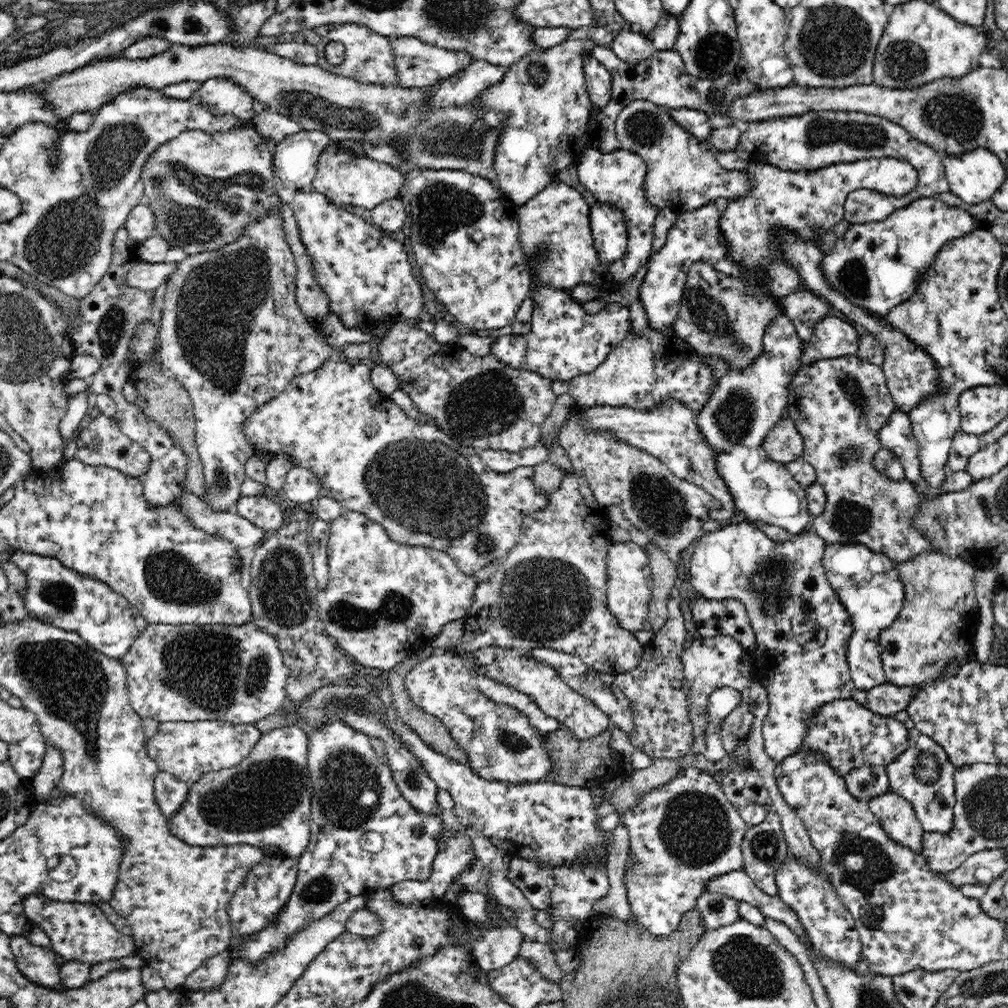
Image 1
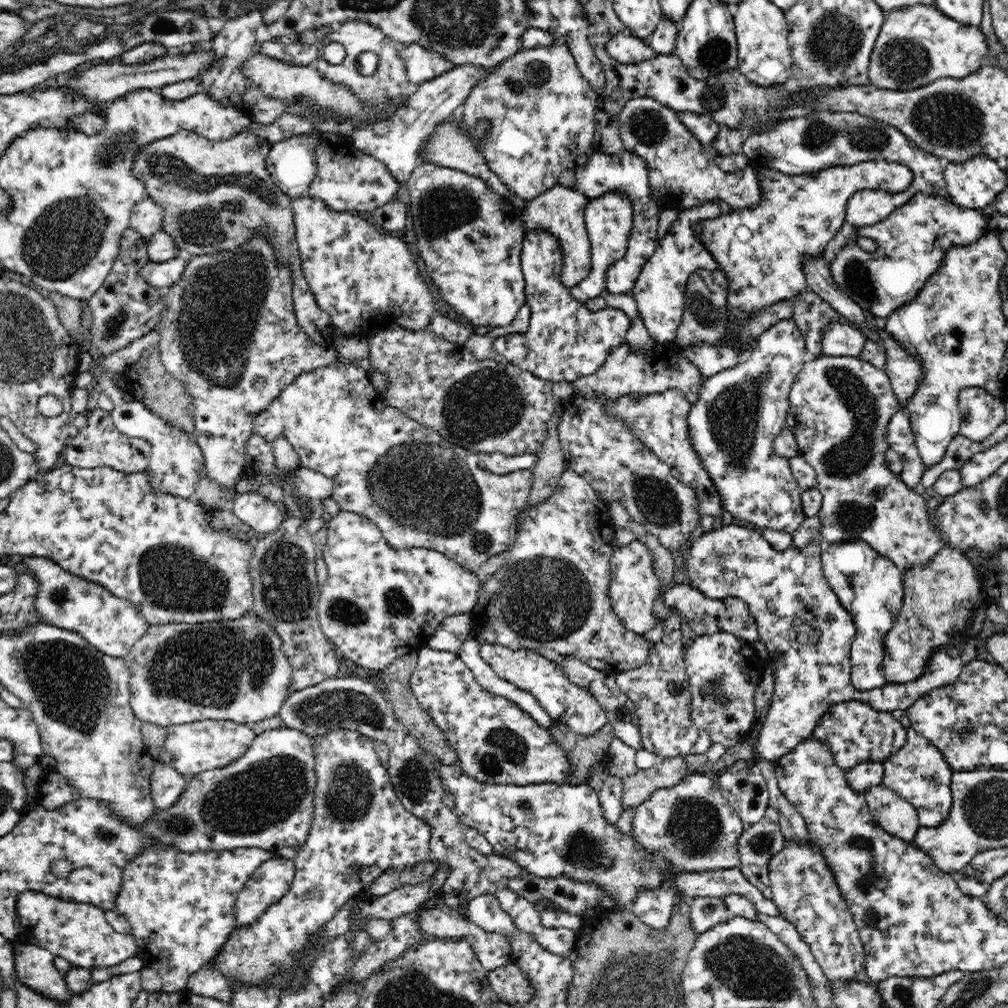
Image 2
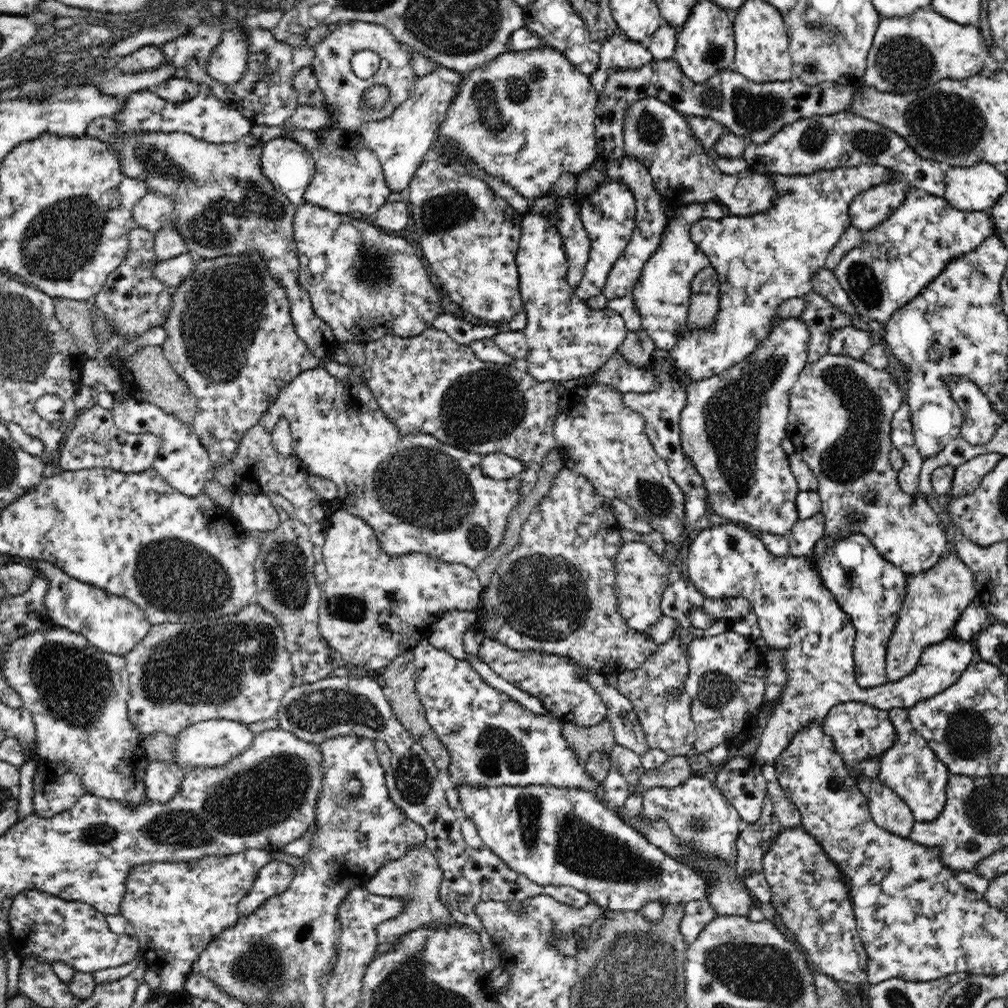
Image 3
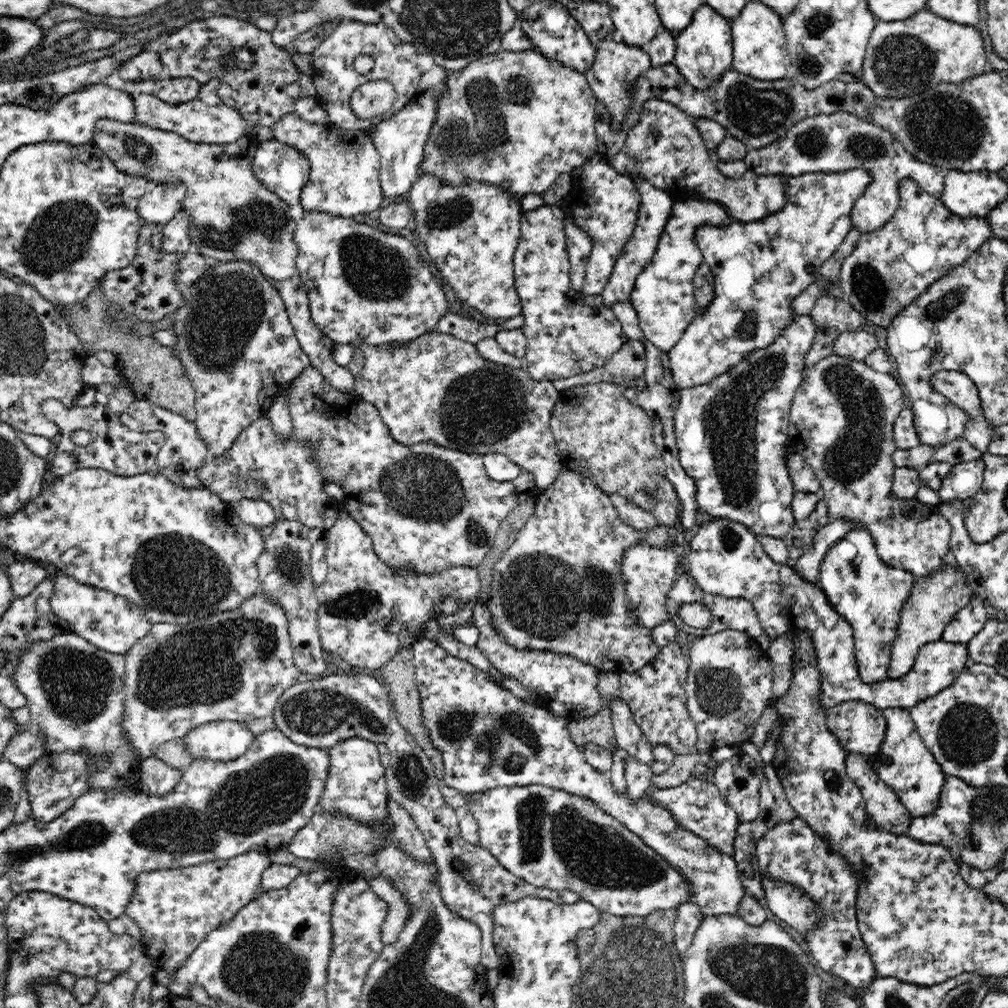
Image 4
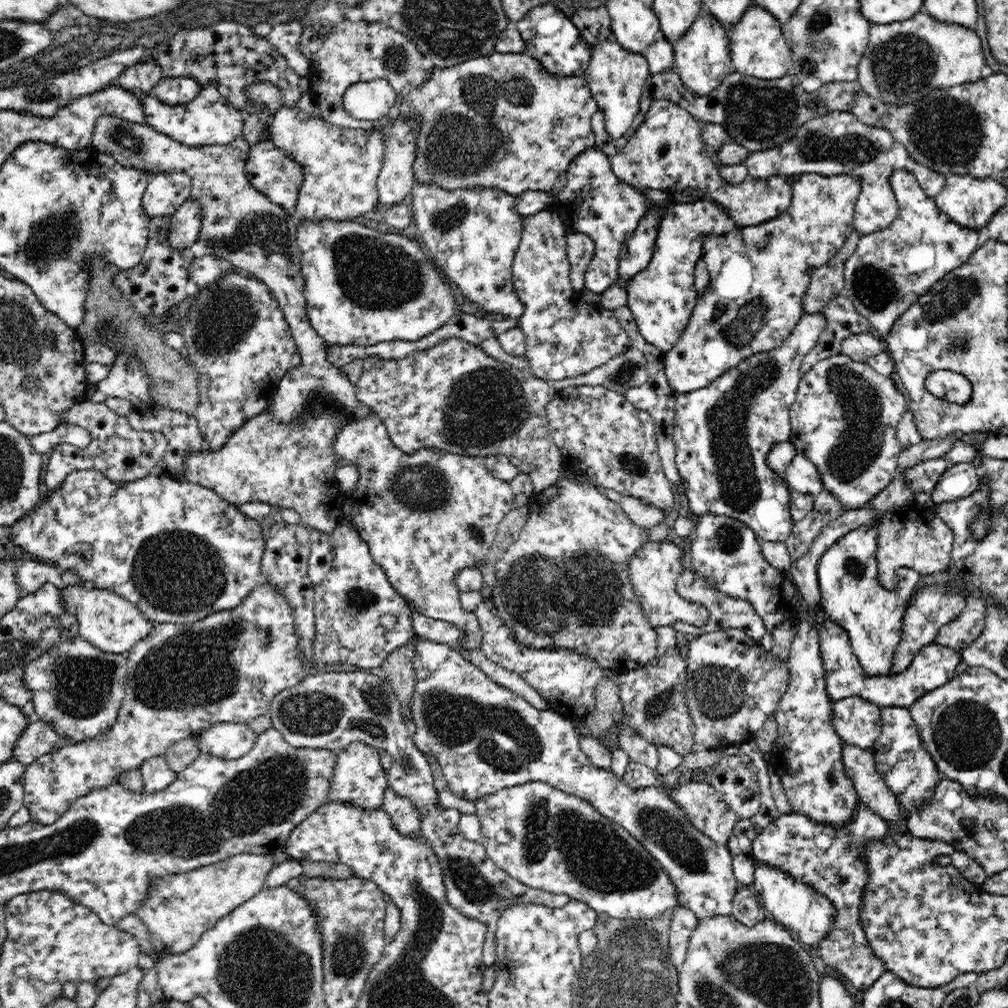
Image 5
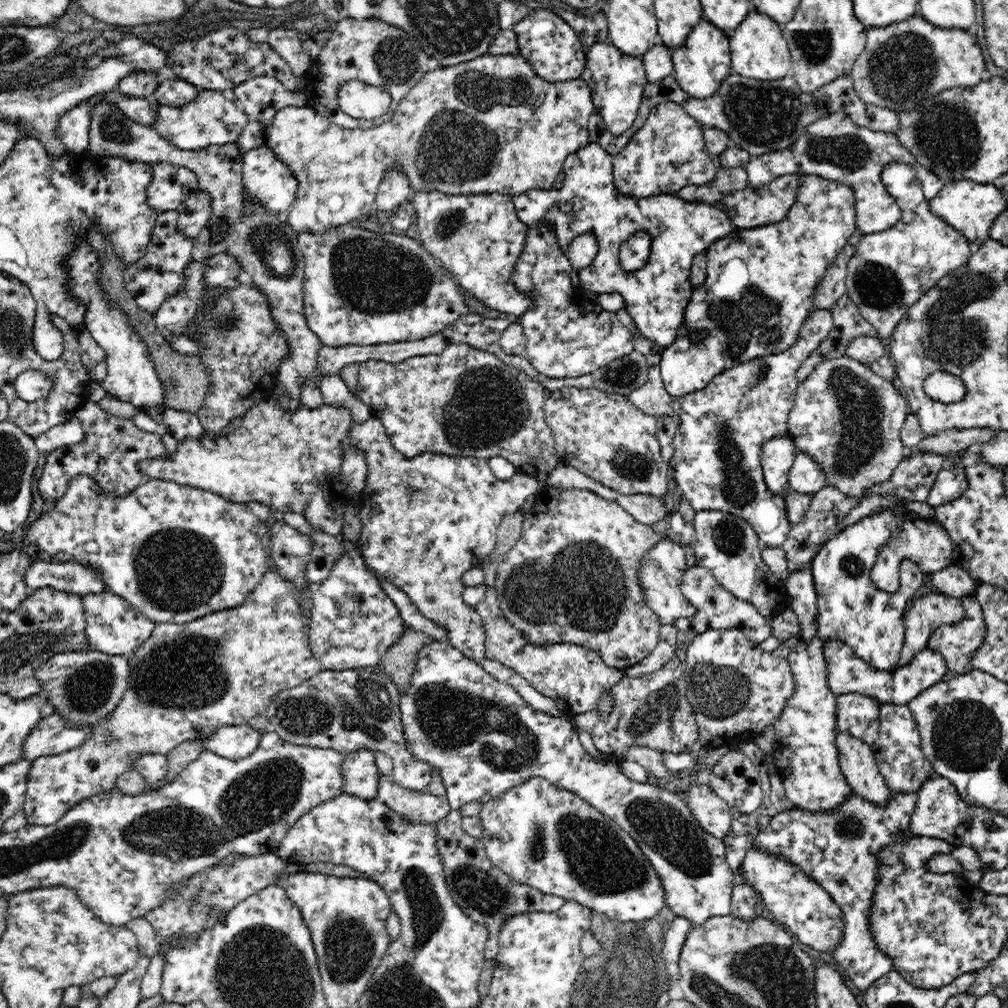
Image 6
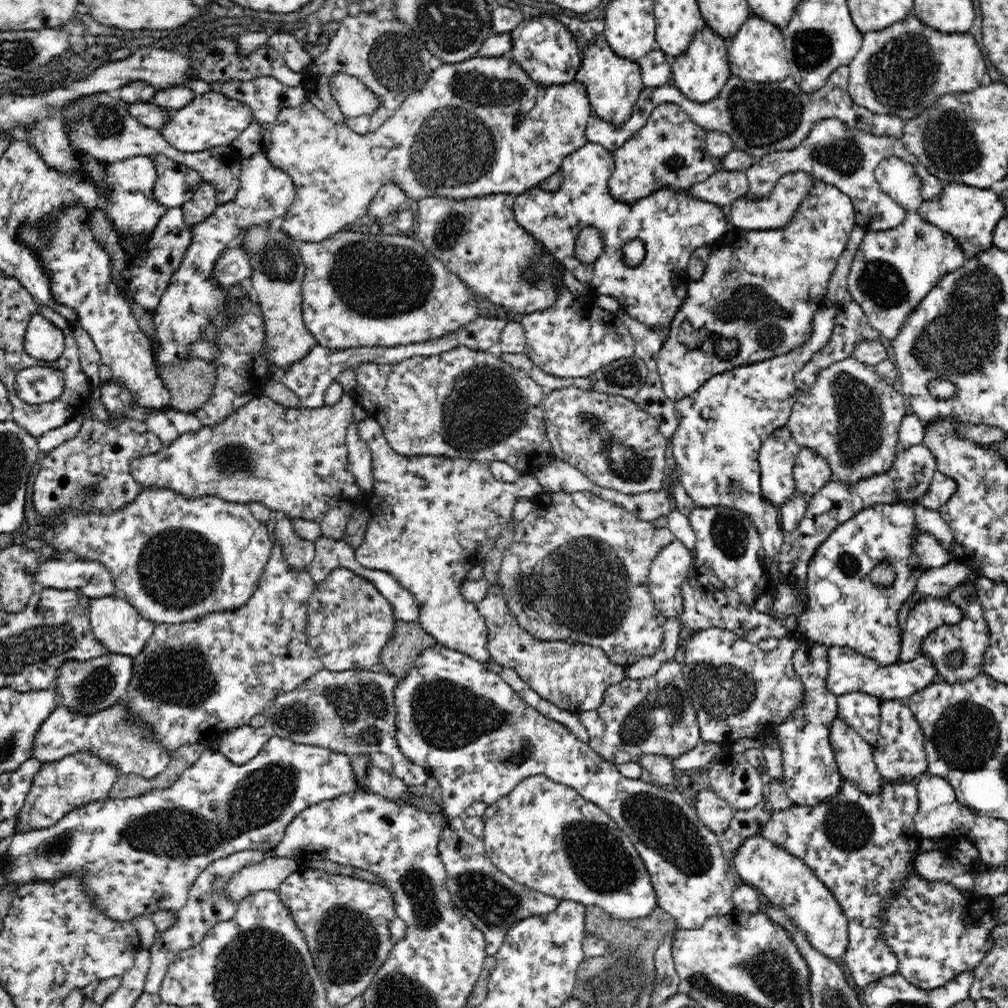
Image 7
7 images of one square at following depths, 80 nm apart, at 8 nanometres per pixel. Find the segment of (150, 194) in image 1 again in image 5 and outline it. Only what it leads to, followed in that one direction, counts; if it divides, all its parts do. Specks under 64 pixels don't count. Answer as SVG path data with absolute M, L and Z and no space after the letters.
M104 114L96 122L91 146L96 151L109 155L125 167L146 171L151 175L163 171L180 171L190 176L192 178L190 197L197 200L201 206L202 226L199 238L200 241L203 241L203 247L214 250L215 256L229 261L234 268L242 268L247 274L254 275L258 281L262 281L268 287L272 297L278 301L278 307L282 309L284 320L288 323L288 329L296 343L296 350L300 353L300 364L289 368L286 374L280 378L278 389L273 396L271 410L279 422L290 422L292 418L300 415L305 410L310 392L320 392L320 394L326 395L326 398L332 397L338 401L340 408L346 410L347 414L353 418L363 419L368 416L371 408L357 398L355 386L350 384L346 374L328 363L328 359L326 359L328 344L310 325L304 298L305 284L301 273L302 254L296 243L296 224L294 224L292 214L289 215L286 209L272 203L268 197L264 196L264 193L250 185L245 164L251 147L242 136L224 146L186 147L167 135L161 134L160 131L154 130L148 124L132 123L118 118L116 115Z

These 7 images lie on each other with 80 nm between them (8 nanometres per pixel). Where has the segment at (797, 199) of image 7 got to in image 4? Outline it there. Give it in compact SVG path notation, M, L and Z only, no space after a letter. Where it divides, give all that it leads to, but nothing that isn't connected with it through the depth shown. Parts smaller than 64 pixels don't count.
M651 98L645 102L640 121L628 132L628 138L626 138L623 150L607 159L608 163L613 166L618 174L627 176L634 182L646 180L655 188L667 191L672 197L678 192L686 190L686 192L695 192L701 200L712 200L714 203L724 207L727 213L733 217L734 221L756 222L778 212L787 205L784 176L757 176L754 172L748 171L742 179L730 179L723 176L719 172L717 164L710 161L708 151L700 135L700 131L696 127L696 123L692 121L692 118L686 112L672 105L671 102Z

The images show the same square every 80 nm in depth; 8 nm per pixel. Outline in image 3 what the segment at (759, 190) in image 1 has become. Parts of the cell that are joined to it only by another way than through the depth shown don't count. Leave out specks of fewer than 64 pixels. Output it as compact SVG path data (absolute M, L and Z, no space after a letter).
M863 164L855 167L848 168L838 168L835 170L822 170L814 172L808 175L782 175L773 174L768 175L770 179L776 183L776 190L778 193L778 198L776 204L767 211L750 215L747 217L740 217L727 214L717 221L710 221L709 219L702 219L701 221L695 222L690 229L691 240L696 244L699 251L704 252L704 255L708 257L710 261L710 266L716 270L718 275L718 289L720 289L720 300L718 300L718 310L716 310L716 316L714 316L714 322L708 326L708 328L692 328L692 330L687 330L682 338L669 350L669 356L673 366L673 370L678 371L678 378L680 383L683 382L700 382L700 380L705 378L710 378L716 376L717 374L723 373L724 370L732 368L735 364L742 362L746 356L752 354L762 341L766 341L768 335L772 332L775 326L779 325L779 322L784 320L779 316L779 306L788 299L793 299L800 297L801 295L806 295L813 290L812 279L813 276L822 269L825 268L825 260L828 254L834 250L834 246L840 242L846 229L851 226L850 218L848 217L848 208L850 204L858 194L877 186L881 183L888 183L891 180L891 171L885 170L883 166L880 165L869 165Z

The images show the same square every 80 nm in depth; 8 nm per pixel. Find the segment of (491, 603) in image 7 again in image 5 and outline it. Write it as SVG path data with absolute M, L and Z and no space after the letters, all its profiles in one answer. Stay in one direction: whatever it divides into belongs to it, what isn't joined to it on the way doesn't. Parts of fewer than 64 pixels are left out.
M492 597L483 598L483 602L480 602L473 611L478 617L483 632L481 654L506 670L519 674L548 701L550 709L558 714L576 723L587 718L588 714L595 709L597 686L604 679L616 680L618 673L604 669L592 657L572 649L554 647L536 649L520 644L515 639L515 632L498 617L493 602Z

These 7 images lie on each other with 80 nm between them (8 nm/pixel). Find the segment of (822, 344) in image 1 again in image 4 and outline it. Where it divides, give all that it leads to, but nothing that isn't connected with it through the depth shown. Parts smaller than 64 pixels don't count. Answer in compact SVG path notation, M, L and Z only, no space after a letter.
M859 330L843 332L834 341L834 350L838 356L850 357L852 360L864 362L865 358L878 348L874 334Z

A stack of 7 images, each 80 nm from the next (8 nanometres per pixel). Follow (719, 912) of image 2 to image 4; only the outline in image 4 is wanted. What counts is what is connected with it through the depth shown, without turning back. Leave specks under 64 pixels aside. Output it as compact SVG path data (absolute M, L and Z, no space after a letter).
M684 903L676 908L677 917L673 924L674 941L676 941L676 953L682 962L685 952L692 942L694 931L698 930L699 924L705 917L698 909L698 905Z

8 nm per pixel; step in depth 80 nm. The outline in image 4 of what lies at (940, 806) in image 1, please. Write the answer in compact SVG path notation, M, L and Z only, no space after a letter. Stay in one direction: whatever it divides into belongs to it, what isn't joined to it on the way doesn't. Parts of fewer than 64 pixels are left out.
M883 709L883 715L887 725L885 736L878 752L872 756L872 767L881 780L894 790L913 818L932 814L938 808L940 790L947 774L944 774L940 763L936 762L924 744L922 734L916 729L909 709Z

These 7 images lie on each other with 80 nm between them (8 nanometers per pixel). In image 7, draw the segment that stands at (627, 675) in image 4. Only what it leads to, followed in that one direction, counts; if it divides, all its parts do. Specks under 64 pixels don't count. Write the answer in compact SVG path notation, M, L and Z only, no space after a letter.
M673 660L648 678L626 678L608 686L600 706L578 715L590 735L589 747L616 766L638 762L645 754L678 758L701 741L697 710L687 692L681 665Z

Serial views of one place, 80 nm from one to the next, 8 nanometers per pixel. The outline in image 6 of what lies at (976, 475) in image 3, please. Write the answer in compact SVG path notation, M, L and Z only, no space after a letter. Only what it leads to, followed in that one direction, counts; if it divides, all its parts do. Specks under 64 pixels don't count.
M946 466L946 469L938 472L926 502L936 509L944 503L956 500L960 494L964 494L964 488L968 488L968 481L964 479L962 469L948 469Z

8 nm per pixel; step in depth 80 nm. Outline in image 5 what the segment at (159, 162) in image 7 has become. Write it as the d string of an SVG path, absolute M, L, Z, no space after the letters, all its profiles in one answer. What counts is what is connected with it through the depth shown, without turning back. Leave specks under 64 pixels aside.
M180 171L153 174L143 194L143 207L150 217L172 216L191 196L192 178Z

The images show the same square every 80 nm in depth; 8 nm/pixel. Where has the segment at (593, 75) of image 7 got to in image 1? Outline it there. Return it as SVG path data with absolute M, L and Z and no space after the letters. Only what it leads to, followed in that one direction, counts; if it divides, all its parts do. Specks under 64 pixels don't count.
M620 31L612 41L610 49L624 62L637 63L656 55L657 48L648 35L633 31Z

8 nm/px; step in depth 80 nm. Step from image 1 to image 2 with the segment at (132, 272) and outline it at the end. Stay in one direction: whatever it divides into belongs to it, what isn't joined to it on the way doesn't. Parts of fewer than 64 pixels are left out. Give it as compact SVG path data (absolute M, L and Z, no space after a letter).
M174 257L162 263L150 260L139 270L139 275L146 279L148 284L165 290L180 280L181 274L186 268L187 261L181 257Z

